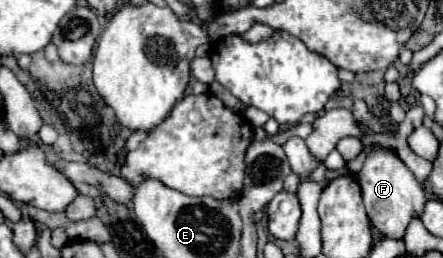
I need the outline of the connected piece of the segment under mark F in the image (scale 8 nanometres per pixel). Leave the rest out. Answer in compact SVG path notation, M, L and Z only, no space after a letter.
M375 148L369 150L359 174L361 174L359 184L363 192L363 204L371 224L381 232L381 236L403 240L409 222L423 214L423 204L427 202L419 180L415 180L413 172L393 152Z

